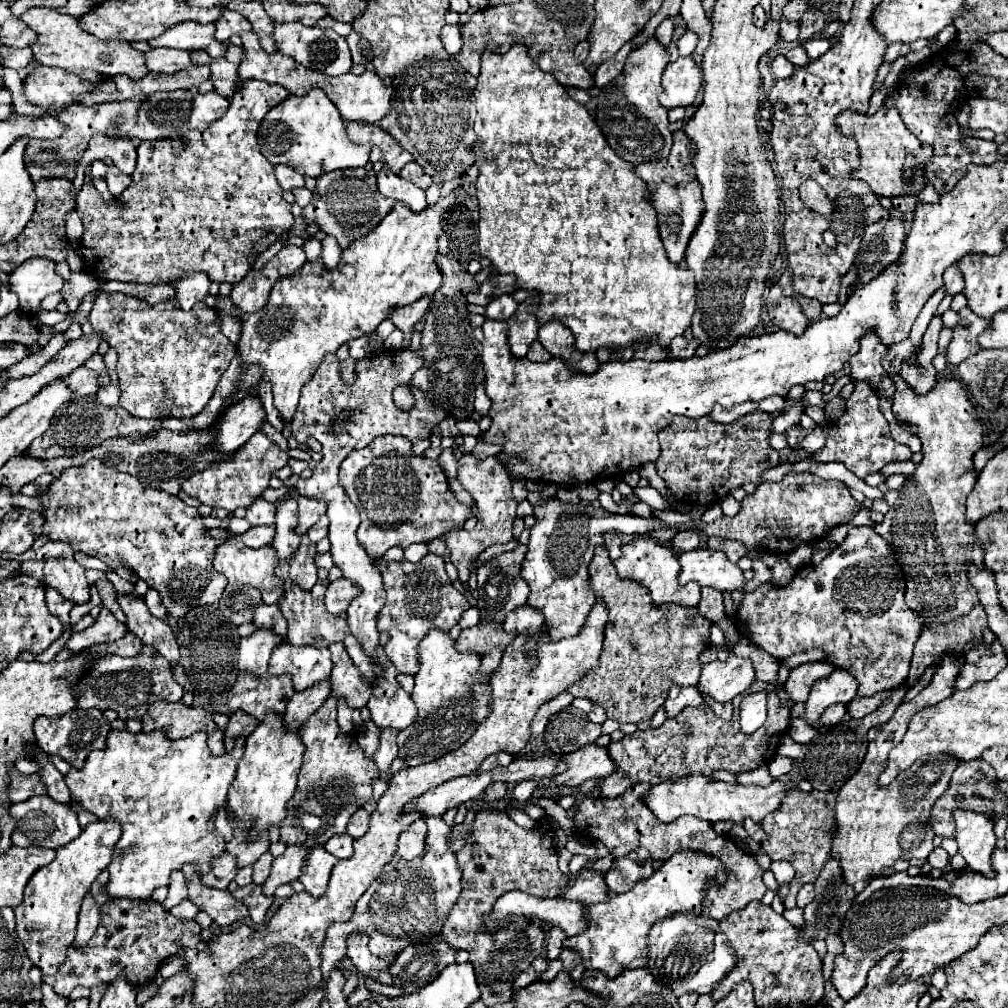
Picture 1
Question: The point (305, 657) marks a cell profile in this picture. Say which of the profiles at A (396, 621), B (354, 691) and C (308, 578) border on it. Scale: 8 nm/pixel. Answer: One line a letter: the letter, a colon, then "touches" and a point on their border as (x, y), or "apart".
A: apart
B: touches (331, 660)
C: apart

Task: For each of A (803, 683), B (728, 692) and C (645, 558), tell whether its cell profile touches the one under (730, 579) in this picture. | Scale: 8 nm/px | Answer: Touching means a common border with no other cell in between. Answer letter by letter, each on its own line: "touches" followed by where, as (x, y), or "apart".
A: apart
B: apart
C: touches (679, 573)

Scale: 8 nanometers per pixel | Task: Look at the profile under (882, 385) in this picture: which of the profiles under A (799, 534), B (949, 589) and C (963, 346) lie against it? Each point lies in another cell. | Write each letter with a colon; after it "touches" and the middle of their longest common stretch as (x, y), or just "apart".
A: apart
B: touches (893, 384)
C: apart

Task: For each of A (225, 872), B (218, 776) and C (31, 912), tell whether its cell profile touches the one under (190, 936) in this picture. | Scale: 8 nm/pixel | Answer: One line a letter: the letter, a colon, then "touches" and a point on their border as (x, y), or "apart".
A: apart
B: touches (129, 898)
C: touches (64, 960)

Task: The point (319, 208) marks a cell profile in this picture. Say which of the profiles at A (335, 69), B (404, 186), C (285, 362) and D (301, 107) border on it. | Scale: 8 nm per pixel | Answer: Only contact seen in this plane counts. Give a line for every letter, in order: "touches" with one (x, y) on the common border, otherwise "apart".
A: apart
B: touches (381, 193)
C: touches (372, 228)
D: touches (340, 169)

